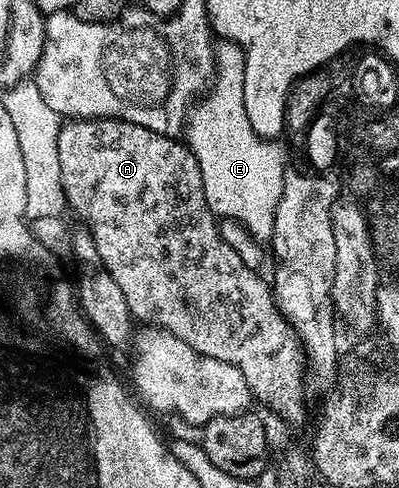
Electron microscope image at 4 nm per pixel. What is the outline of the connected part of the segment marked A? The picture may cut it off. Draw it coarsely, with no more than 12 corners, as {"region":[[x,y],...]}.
{"region":[[72,119],[61,182],[140,324],[303,419],[303,342],[186,142]]}

